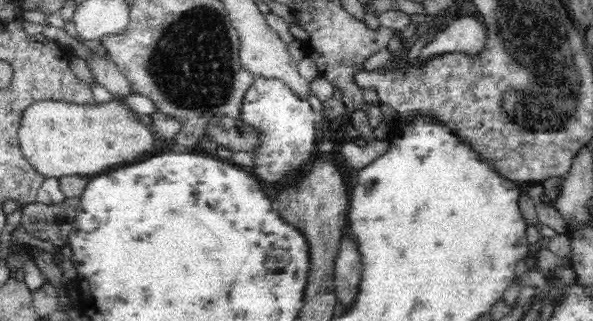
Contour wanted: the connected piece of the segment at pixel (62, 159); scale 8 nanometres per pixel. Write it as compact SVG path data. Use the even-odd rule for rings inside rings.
M119 100L98 106L36 102L24 110L16 137L24 159L44 178L104 174L120 166L140 162L140 156L154 148L152 131L140 124L127 104Z

